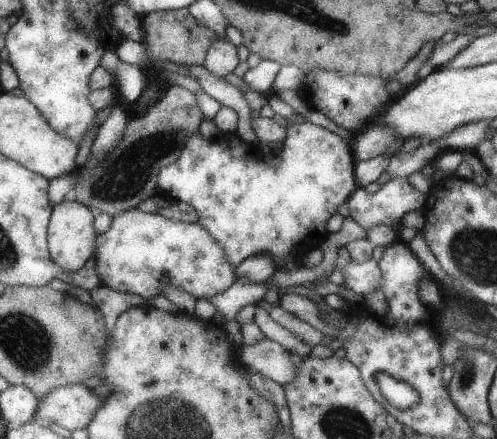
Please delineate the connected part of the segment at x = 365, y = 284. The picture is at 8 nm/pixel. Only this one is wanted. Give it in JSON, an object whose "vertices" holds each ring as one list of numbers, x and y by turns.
{"vertices":[[371,257,363,262,339,262,335,268,341,271,343,285,361,296,381,287,381,272]]}

